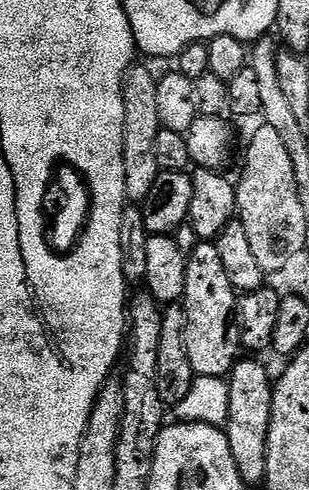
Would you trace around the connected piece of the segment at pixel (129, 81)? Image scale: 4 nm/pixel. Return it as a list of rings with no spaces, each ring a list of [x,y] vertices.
[[[140,64],[132,65],[123,83],[123,99],[125,100],[125,132],[123,133],[123,159],[125,160],[125,188],[127,197],[132,203],[142,204],[149,196],[149,188],[160,174],[157,164],[157,136],[161,129],[157,112],[156,75],[151,75]]]

